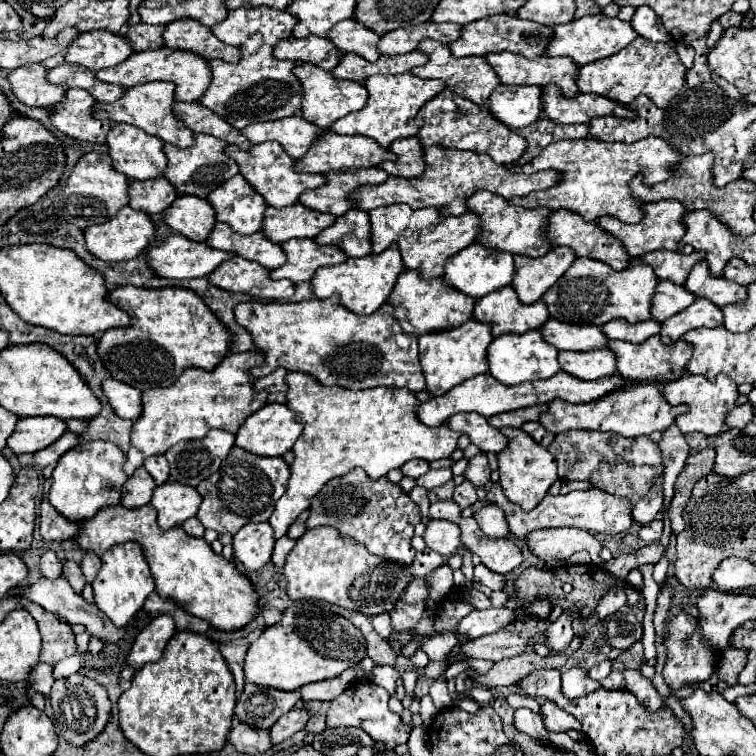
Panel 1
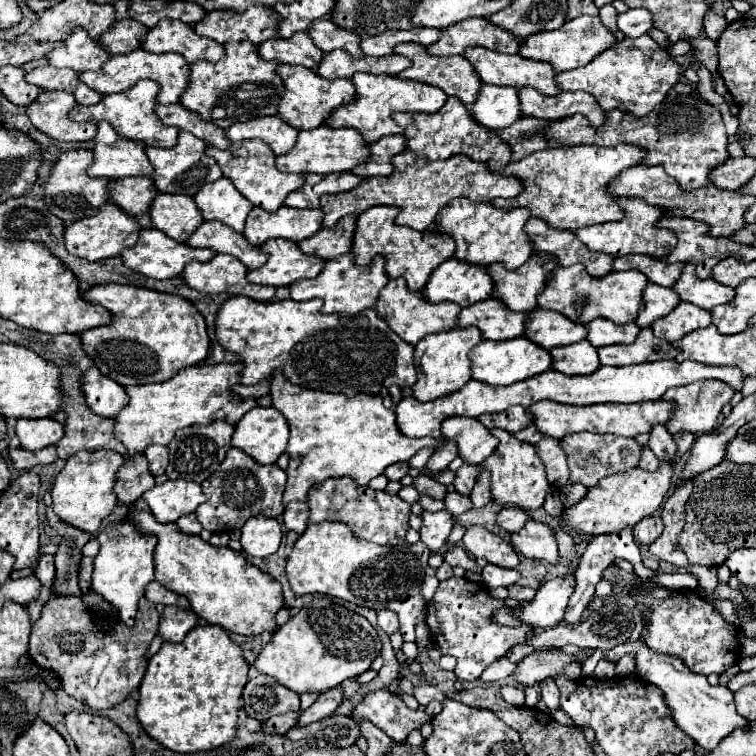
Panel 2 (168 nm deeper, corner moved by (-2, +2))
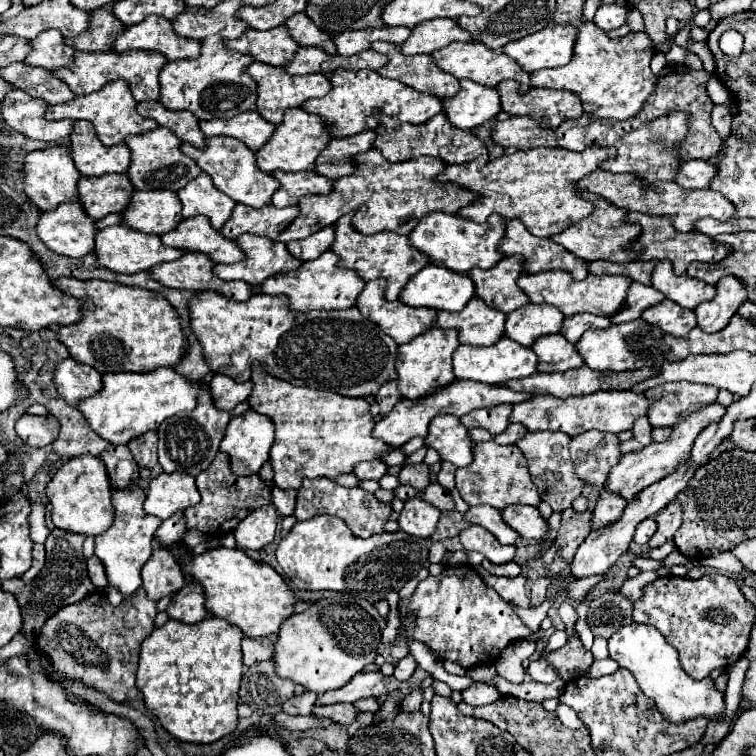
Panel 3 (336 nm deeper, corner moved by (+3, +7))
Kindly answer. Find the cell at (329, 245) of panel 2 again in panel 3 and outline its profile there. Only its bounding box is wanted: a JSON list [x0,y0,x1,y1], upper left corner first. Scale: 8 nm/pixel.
[289,225,333,261]

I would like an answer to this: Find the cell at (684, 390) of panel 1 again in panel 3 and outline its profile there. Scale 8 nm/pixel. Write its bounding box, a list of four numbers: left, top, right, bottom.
[647,381,717,427]

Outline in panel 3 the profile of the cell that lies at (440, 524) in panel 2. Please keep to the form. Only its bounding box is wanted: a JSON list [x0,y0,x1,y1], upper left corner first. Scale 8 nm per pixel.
[399,497,441,539]

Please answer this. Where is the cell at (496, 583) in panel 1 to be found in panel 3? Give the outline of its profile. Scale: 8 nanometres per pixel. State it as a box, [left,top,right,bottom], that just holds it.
[481,561,521,577]

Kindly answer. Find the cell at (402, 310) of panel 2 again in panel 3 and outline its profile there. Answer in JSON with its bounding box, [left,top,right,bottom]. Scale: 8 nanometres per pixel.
[357,279,437,345]

